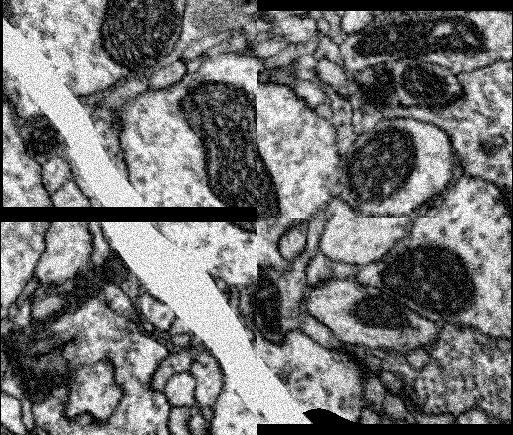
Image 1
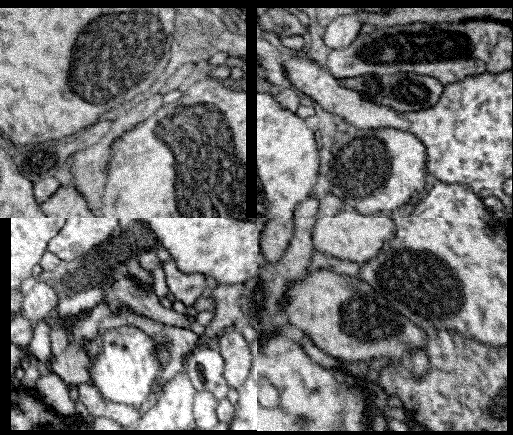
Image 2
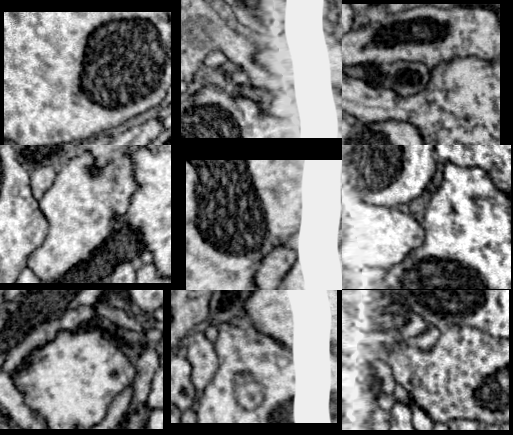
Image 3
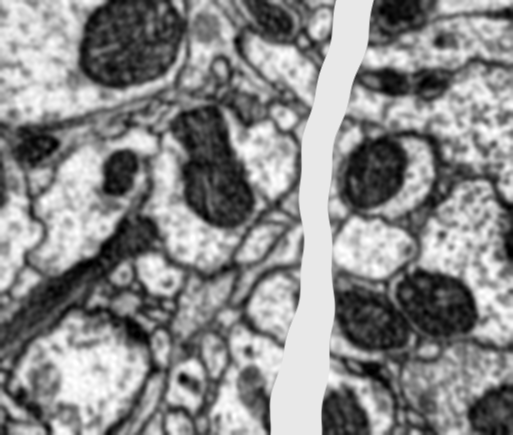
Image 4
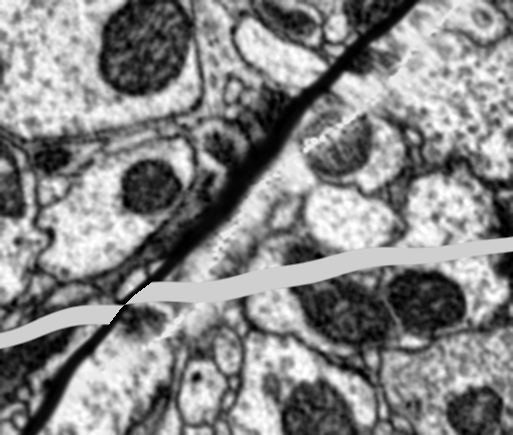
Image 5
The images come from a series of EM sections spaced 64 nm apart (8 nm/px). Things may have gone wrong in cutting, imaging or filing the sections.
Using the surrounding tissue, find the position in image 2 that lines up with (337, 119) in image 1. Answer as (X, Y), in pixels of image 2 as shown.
(322, 119)

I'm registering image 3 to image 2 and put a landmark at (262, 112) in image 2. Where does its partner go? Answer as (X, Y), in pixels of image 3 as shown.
(260, 112)

